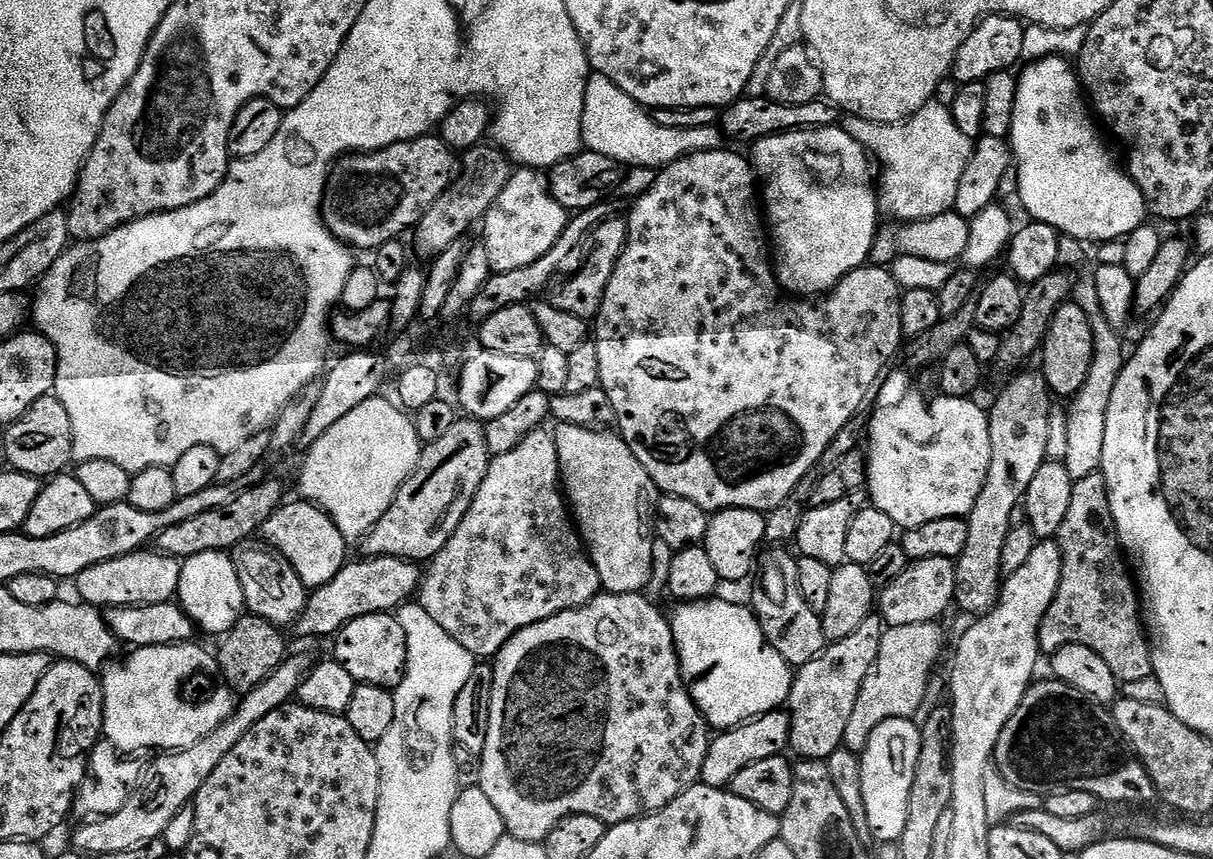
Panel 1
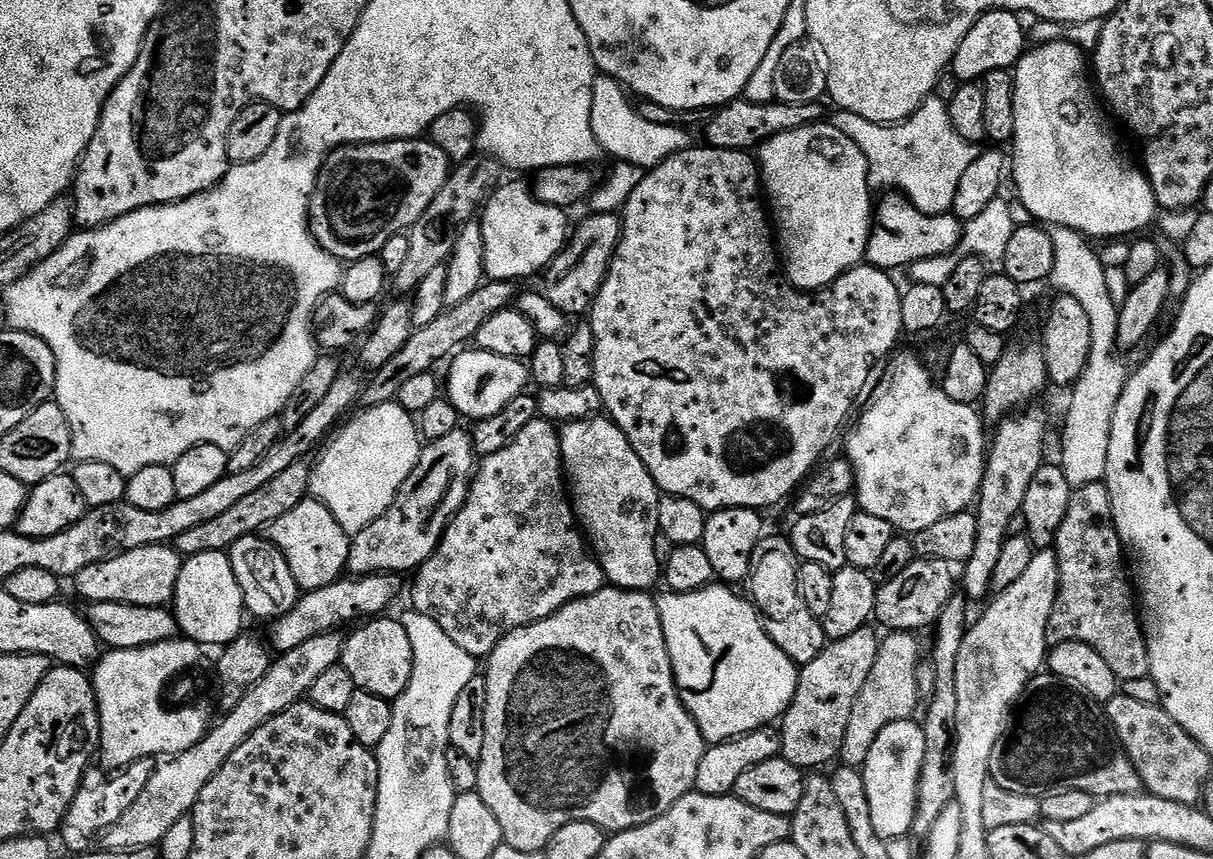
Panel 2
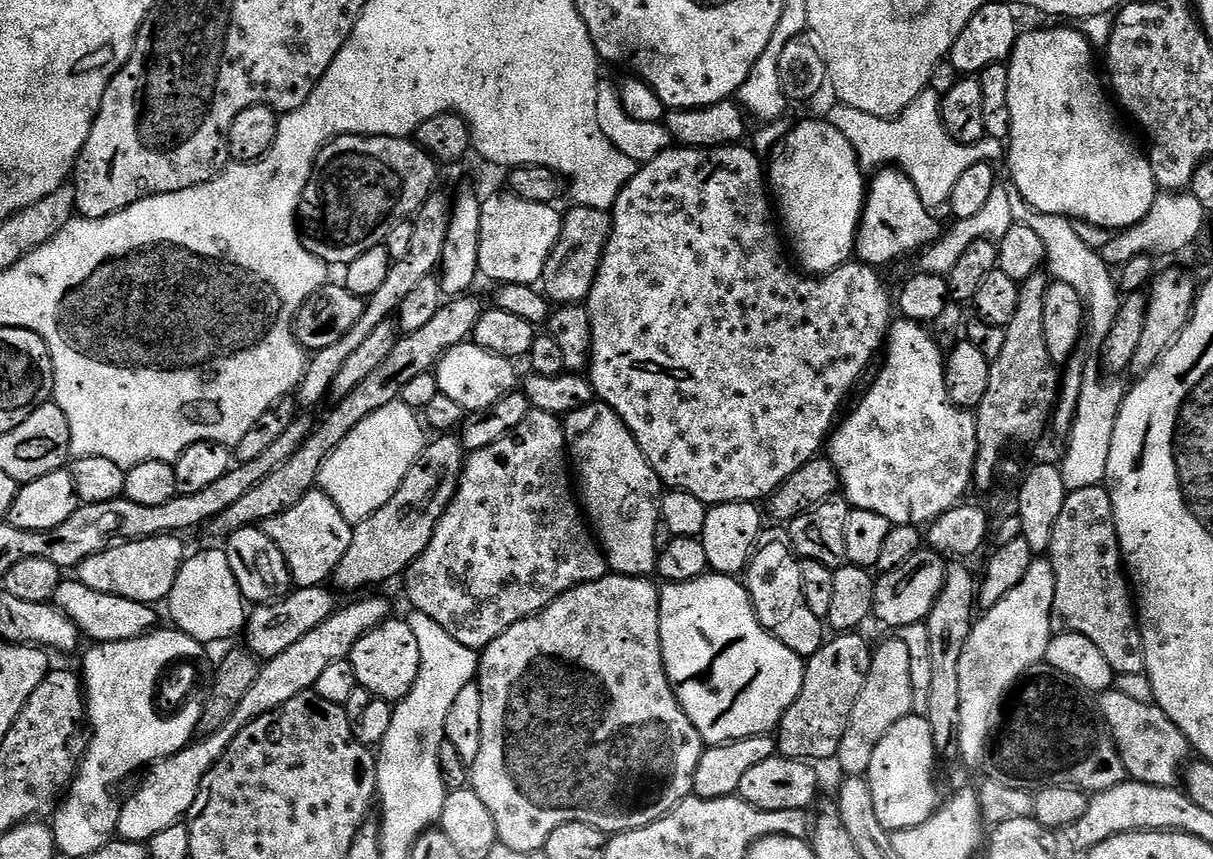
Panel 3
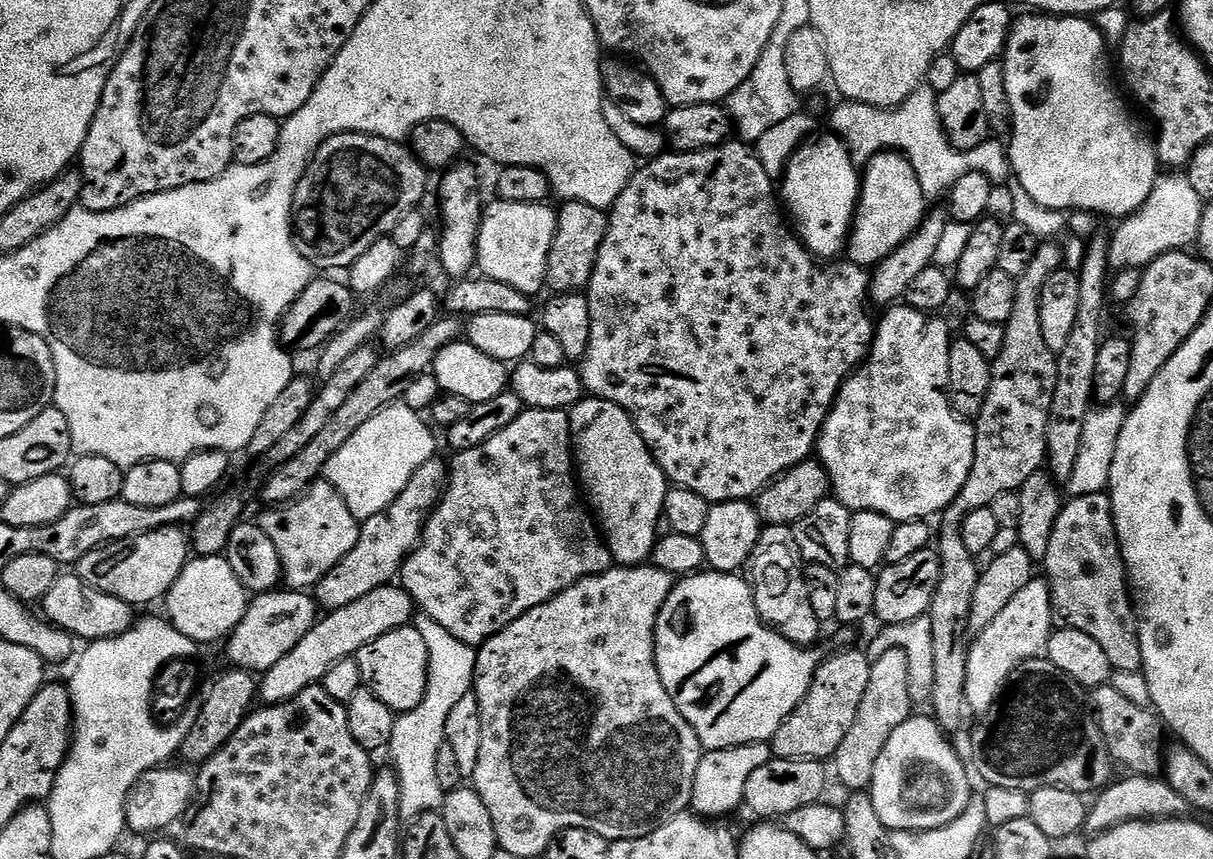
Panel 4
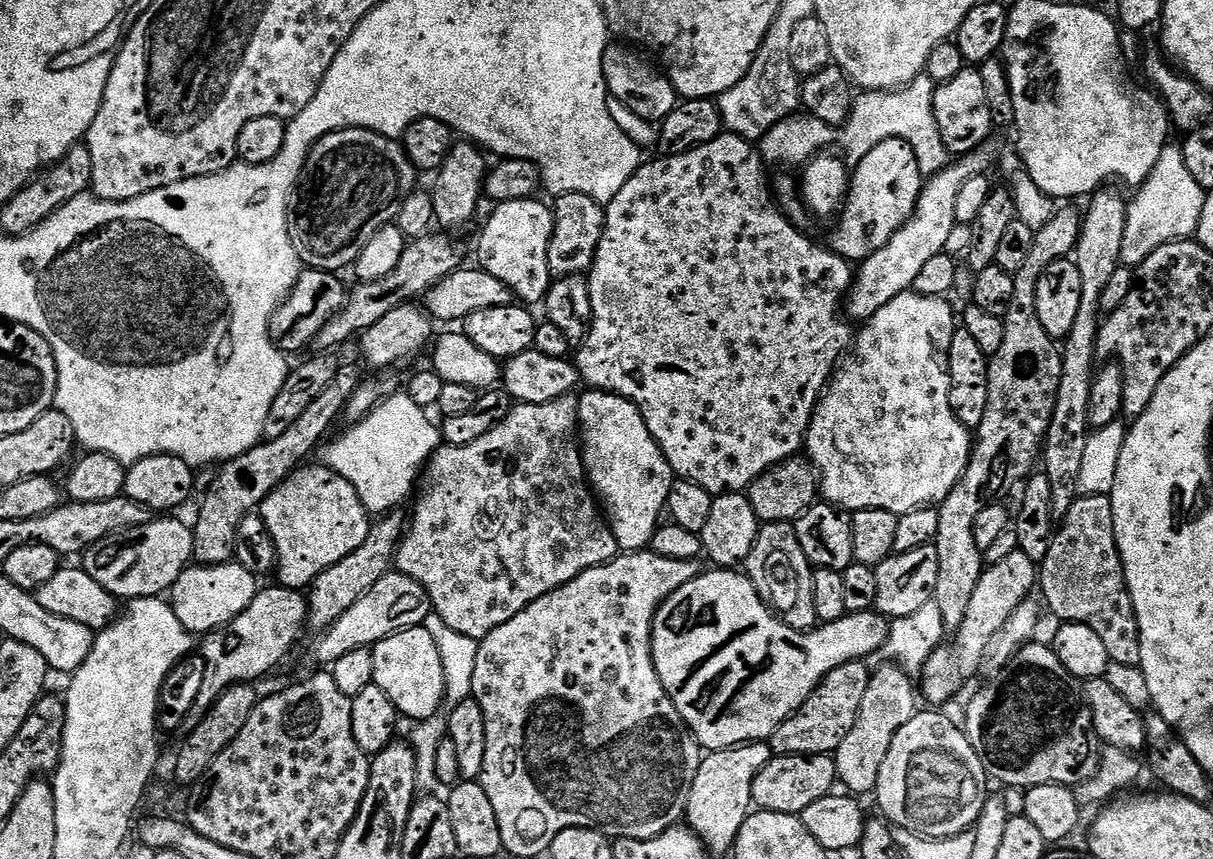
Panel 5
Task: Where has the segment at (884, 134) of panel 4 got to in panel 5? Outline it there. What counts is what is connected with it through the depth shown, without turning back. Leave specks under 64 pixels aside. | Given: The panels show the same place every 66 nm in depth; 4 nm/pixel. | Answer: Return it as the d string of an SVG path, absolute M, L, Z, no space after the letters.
M926 75L915 76L909 84L902 88L894 88L891 92L861 91L852 101L848 119L839 125L836 140L840 143L839 151L849 165L855 166L874 150L883 140L904 140L914 150L918 158L920 173L935 176L948 167L950 153L942 142L942 134L938 134L938 122L934 122L934 94L936 83Z

